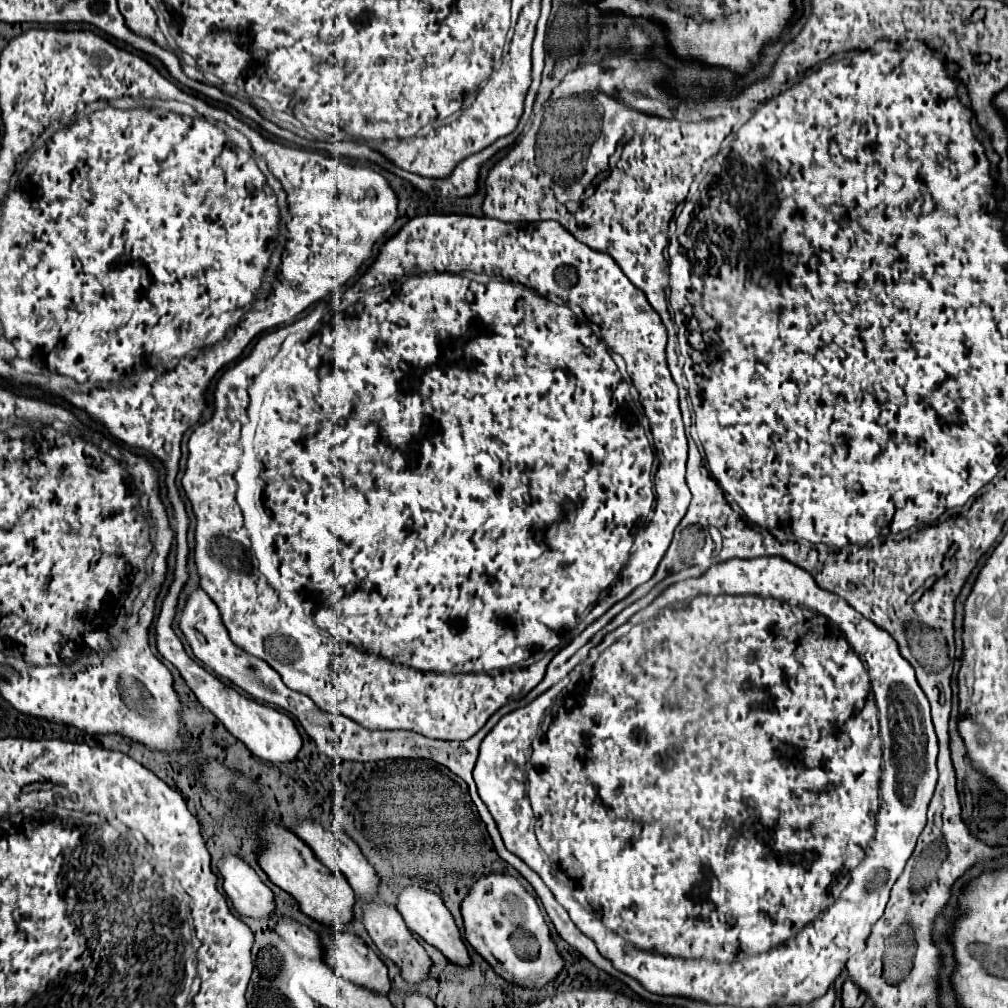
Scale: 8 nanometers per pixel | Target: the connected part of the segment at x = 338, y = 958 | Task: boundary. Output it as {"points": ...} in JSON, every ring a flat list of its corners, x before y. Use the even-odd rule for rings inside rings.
{"points":[[337,934,331,940,321,938,325,946,325,960,335,972,349,982,387,996,391,982,383,960,355,934]]}

